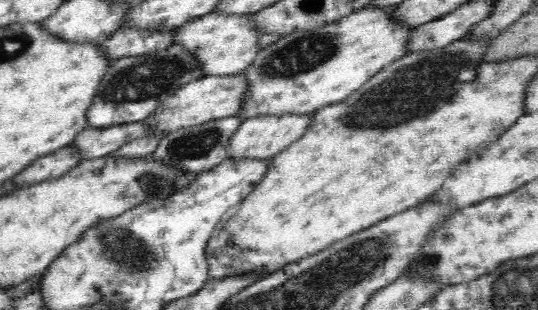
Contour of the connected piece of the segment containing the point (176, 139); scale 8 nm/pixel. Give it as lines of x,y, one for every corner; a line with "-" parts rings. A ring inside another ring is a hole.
230,116
209,121
199,126
192,126
189,129
179,129
177,132
167,133
163,135
150,158
152,162
159,161
159,164
172,166
176,170
183,169
186,174
197,176
211,170
214,166
227,159
231,137
241,126
241,123
239,117

